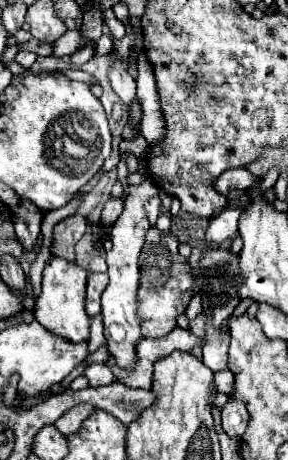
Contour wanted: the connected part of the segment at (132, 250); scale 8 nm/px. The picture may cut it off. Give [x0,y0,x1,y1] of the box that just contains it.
[101,181,159,371]

